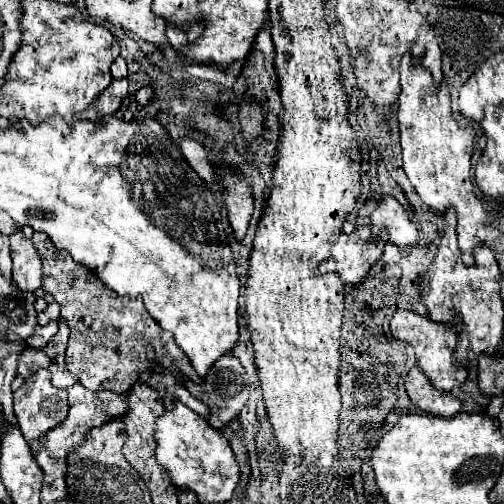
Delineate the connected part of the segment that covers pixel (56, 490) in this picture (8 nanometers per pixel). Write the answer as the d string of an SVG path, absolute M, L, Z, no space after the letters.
M73 385L67 389L69 393L69 415L61 425L45 433L45 437L31 441L31 453L37 461L37 465L43 471L43 485L41 485L41 501L57 501L67 495L67 485L65 485L65 459L69 449L77 447L81 441L85 441L85 435L89 429L99 427L111 419L121 419L127 409L129 409L129 393L109 393L109 391L89 391L83 385Z

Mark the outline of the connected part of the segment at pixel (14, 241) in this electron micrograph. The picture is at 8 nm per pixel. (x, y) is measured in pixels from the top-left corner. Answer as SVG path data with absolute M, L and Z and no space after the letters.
M21 233L11 237L11 259L13 259L13 281L23 291L35 291L41 287L41 259L31 241L25 241Z

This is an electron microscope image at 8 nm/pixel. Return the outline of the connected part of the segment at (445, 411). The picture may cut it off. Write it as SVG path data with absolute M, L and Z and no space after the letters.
M413 367L407 375L407 381L405 381L405 389L407 389L407 395L411 397L411 401L431 413L431 415L441 415L441 417L453 417L461 411L461 403L445 393L445 391L439 391L435 389L429 379L421 373L419 367Z

